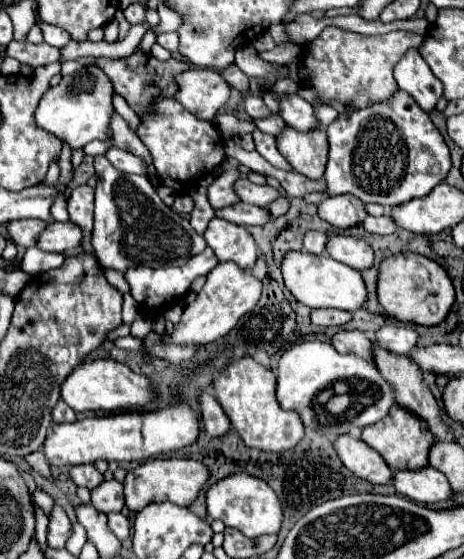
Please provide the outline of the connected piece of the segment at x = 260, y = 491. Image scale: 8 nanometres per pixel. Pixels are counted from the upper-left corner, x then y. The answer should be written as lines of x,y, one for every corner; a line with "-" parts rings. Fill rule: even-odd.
231,474
207,490
207,516
243,532
247,538
259,538
263,534
279,532
283,522
283,508
273,488
265,480
249,474

